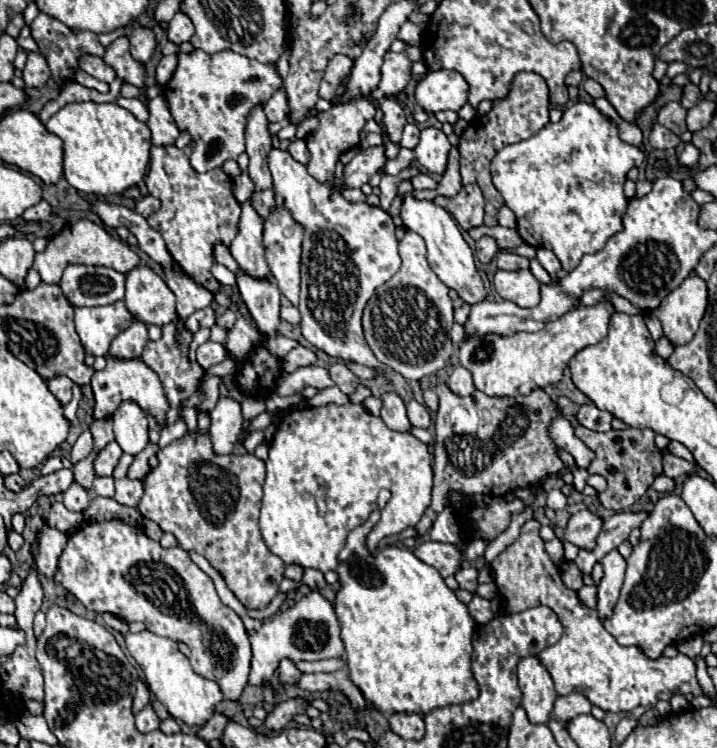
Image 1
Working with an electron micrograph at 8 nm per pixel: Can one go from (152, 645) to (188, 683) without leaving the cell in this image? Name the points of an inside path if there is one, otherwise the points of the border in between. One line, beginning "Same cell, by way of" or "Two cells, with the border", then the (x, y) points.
Same cell, by way of (163, 672)

